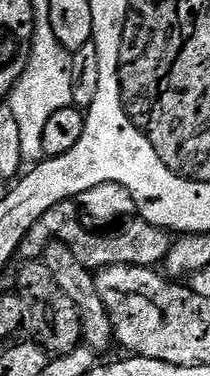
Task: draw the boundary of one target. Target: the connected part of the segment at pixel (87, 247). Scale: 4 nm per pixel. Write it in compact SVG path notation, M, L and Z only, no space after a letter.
M76 200L64 201L55 207L51 207L51 211L47 211L47 215L43 215L43 219L39 219L35 223L35 227L31 227L27 231L19 250L20 258L25 261L40 260L44 256L45 248L49 243L62 241L67 247L73 249L79 262L92 271L100 271L108 266L119 265L157 267L164 262L167 251L171 251L175 240L174 234L170 233L168 229L155 227L151 223L140 219L124 222L119 229L121 234L113 231L110 232L113 233L110 237L92 233L92 231L97 232L83 220Z

